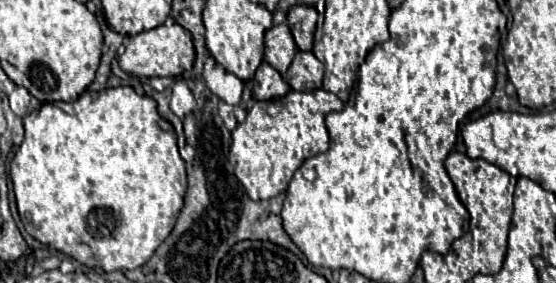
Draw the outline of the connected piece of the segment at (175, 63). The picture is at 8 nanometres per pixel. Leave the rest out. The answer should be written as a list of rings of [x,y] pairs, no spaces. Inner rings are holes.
[[[162,24],[158,28],[140,32],[130,38],[130,44],[126,46],[124,54],[118,58],[120,68],[128,74],[134,76],[168,76],[168,78],[178,78],[184,72],[192,70],[194,64],[194,44],[192,44],[192,34],[182,28],[180,24]]]

